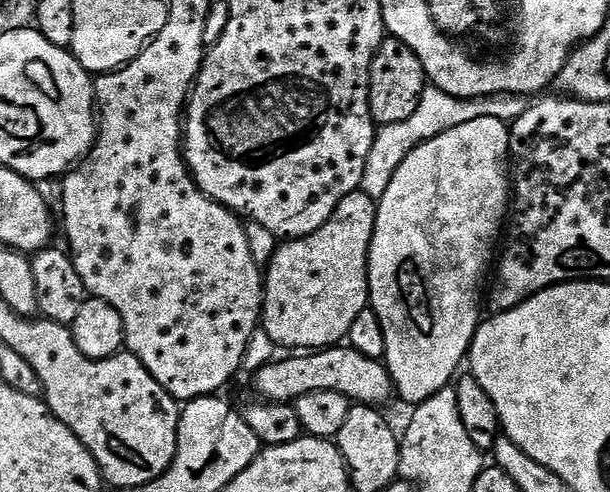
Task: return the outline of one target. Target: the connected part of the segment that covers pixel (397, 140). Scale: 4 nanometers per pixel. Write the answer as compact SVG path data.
M429 85L421 93L421 105L417 105L417 113L413 113L409 121L382 125L376 130L373 149L369 149L369 161L365 161L361 188L363 194L378 201L385 193L385 189L389 189L393 181L393 173L397 173L401 161L405 161L405 157L414 147L429 142L433 137L449 129L457 129L457 125L465 125L465 121L477 121L477 117L513 121L525 114L528 106L528 100L517 95L492 95L486 99L458 99L451 95L450 90L442 91Z

